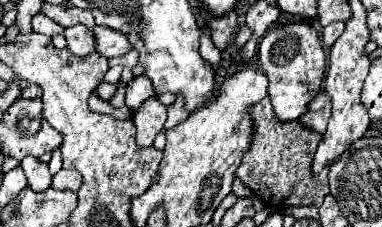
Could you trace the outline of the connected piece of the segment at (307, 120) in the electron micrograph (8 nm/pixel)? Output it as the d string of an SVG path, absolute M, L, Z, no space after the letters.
M318 94L310 104L308 104L308 112L302 114L298 118L298 122L304 126L304 128L310 128L318 134L324 134L326 132L326 124L328 124L328 118L330 118L330 98L326 94Z

